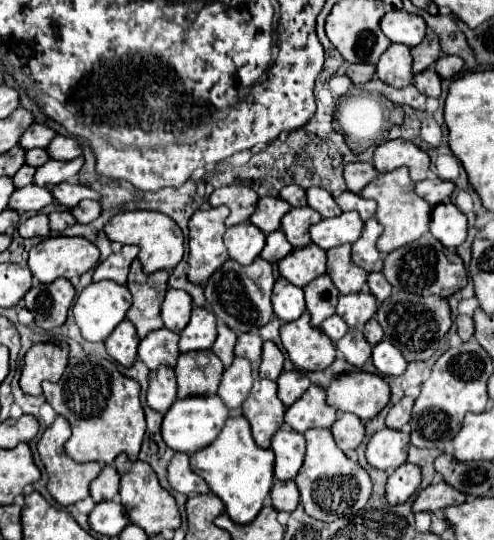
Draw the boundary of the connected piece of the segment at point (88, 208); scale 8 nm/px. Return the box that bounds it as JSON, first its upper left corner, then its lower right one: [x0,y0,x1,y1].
[71,201,101,223]

